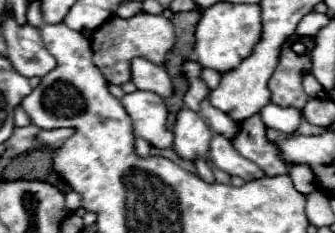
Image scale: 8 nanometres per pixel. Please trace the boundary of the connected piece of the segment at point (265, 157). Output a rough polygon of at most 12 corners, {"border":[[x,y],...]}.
{"border":[[260,113],[240,123],[232,145],[268,177],[288,173]]}

